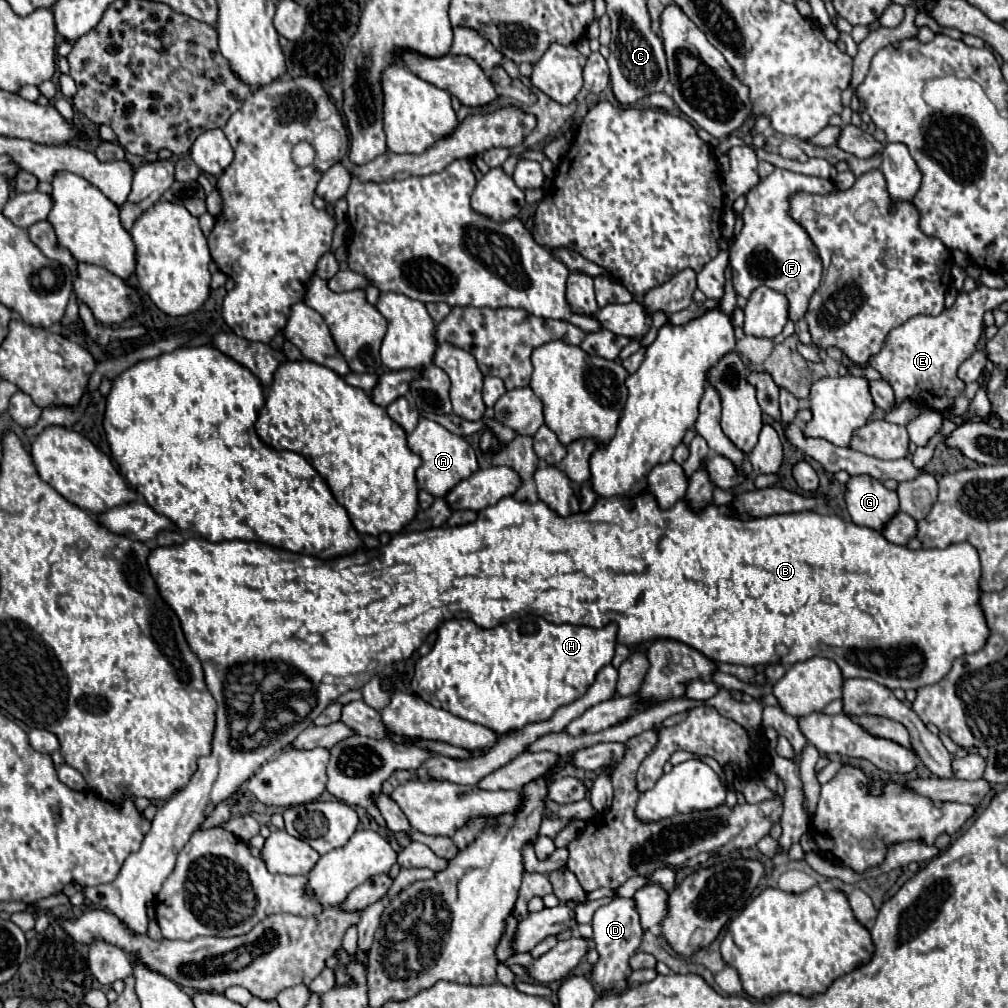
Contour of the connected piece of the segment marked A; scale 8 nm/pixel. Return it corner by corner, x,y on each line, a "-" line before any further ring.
421,418
417,428
407,436
407,444
423,460
423,464
417,468
417,484
421,490
433,496
445,496
457,482
469,478
471,474
479,470
477,454
471,448
471,444
465,438
451,434
447,428
443,428
435,420

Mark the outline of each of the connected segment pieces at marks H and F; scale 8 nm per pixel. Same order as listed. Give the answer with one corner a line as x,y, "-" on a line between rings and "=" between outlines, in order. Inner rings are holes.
525,616
501,624
493,630
483,630
471,620
453,618
439,628
439,638
431,652
417,660
415,674
407,684
407,692
459,718
491,728
497,734
505,734
509,730
519,730
533,722
549,720
557,708
581,698
595,680
597,672
603,666
611,664
615,644
615,622
603,628
591,628
573,624
551,624
541,616
=
775,168
771,176
759,182
755,190
747,194
747,206
743,210
743,228
735,236
729,246
729,266
731,266
731,282
737,294
749,296
759,284
769,286
777,292
783,292
789,300
789,318
801,320
807,312
807,300
817,290
823,274
821,258
807,236
807,232
789,216
789,194
793,192
811,192
811,194
827,194
833,190
833,184
823,178
813,178
805,174
795,174
783,168

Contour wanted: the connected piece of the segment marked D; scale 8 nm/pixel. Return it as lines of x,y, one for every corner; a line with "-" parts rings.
615,898
609,904
601,906
593,914
593,940
599,952
599,960
591,968
591,980
599,986
601,994
623,994
627,990
627,978
631,976
629,960
639,950
643,938
643,928
639,924
639,914
631,898

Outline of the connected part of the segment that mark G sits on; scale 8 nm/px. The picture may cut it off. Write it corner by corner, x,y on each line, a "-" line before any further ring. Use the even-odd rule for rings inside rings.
867,474
851,476
845,490
845,504
853,522
871,530
881,530
899,510
897,494

